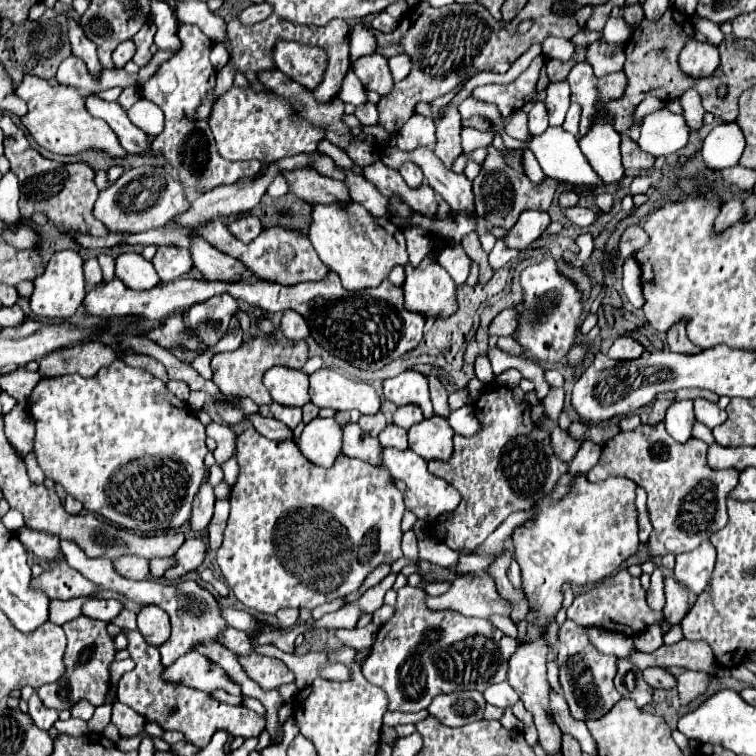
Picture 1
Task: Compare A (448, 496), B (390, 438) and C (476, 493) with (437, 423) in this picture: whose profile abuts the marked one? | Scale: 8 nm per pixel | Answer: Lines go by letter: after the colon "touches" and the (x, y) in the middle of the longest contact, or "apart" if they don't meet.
A: touches (418, 455)
B: touches (407, 441)
C: touches (451, 456)

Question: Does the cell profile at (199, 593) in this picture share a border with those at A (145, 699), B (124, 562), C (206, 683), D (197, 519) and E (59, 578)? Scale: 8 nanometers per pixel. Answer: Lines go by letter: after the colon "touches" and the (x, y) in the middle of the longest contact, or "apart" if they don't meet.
A: touches (159, 658)
B: touches (123, 574)
C: touches (179, 657)
D: apart
E: touches (79, 572)

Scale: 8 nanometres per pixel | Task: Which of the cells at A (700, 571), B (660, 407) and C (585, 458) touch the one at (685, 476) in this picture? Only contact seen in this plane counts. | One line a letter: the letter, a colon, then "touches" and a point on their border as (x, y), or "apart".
A: touches (693, 549)
B: touches (655, 424)
C: touches (597, 462)

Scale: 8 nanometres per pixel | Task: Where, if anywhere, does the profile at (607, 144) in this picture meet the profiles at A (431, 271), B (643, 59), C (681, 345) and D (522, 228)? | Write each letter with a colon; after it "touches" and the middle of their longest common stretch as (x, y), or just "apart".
A: apart
B: touches (615, 128)
C: apart
D: apart

